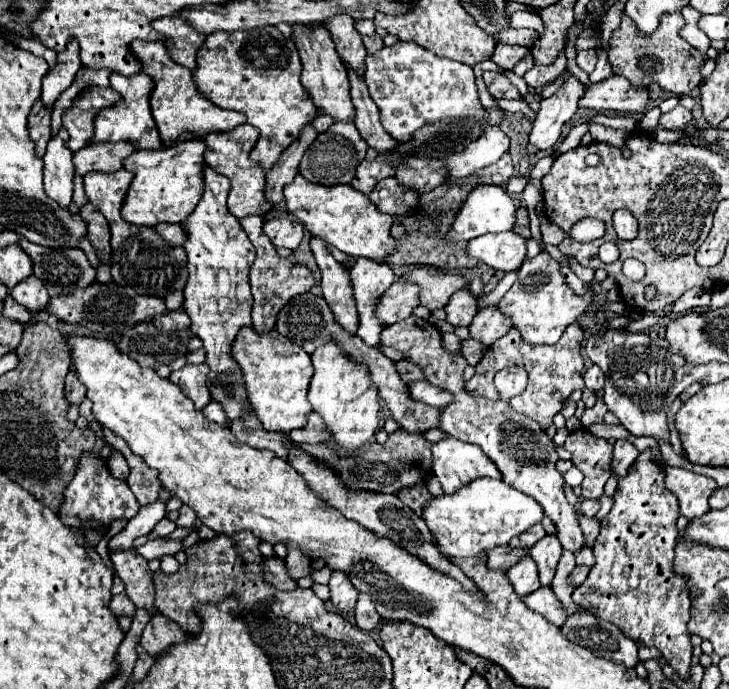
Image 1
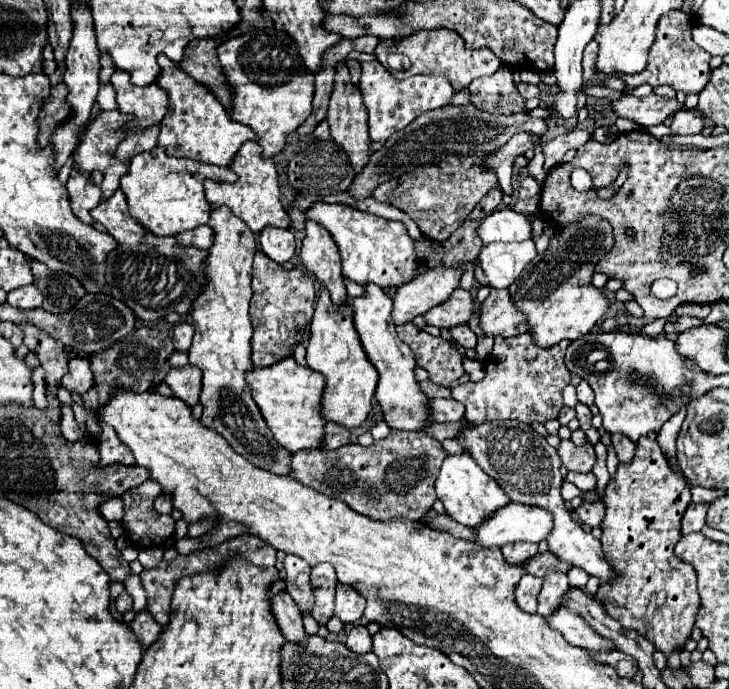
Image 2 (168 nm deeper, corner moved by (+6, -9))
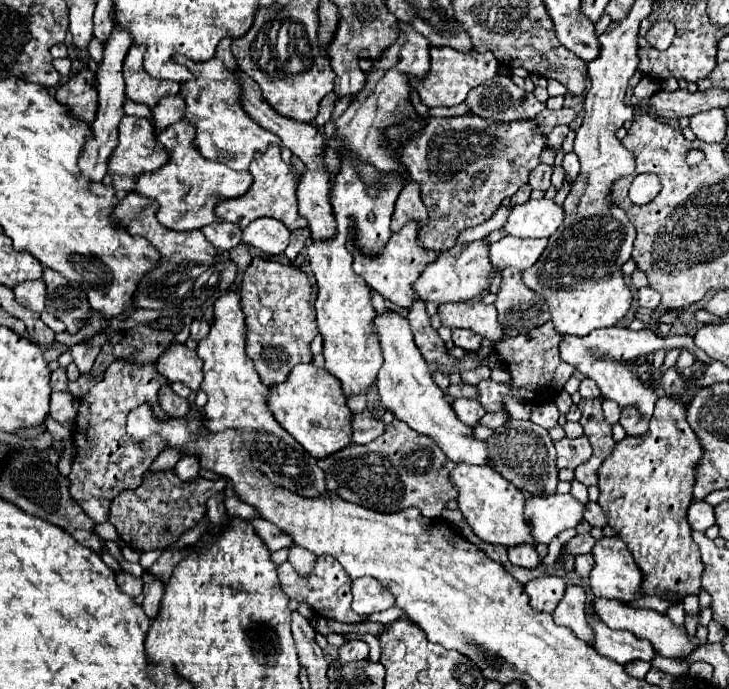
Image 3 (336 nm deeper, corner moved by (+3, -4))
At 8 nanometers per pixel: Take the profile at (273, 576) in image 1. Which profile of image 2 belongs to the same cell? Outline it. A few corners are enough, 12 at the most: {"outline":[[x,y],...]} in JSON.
{"outline":[[286,590],[272,596],[272,614],[290,642],[306,638],[298,606]]}

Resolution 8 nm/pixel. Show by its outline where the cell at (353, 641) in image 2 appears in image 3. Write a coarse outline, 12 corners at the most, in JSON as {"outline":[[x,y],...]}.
{"outline":[[349,641],[337,649],[341,663],[361,661],[369,657],[363,641]]}

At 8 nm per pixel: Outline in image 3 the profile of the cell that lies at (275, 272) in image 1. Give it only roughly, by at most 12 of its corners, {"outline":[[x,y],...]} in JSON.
{"outline":[[255,257],[241,287],[247,355],[267,387],[311,363],[301,269]]}

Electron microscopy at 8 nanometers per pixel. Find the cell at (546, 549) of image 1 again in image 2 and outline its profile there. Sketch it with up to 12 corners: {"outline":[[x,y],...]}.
{"outline":[[552,570],[542,578],[538,614],[556,610],[570,584]]}

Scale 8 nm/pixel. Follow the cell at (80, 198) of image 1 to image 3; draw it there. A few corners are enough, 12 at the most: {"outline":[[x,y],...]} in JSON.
{"outline":[[123,117],[109,157],[117,199],[141,173],[161,169],[169,153],[151,121]]}

